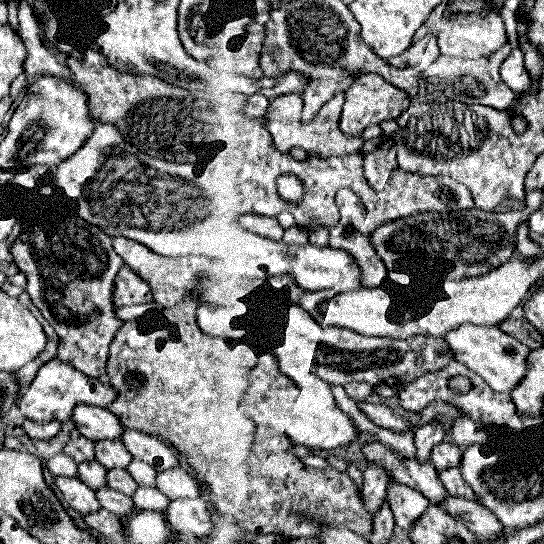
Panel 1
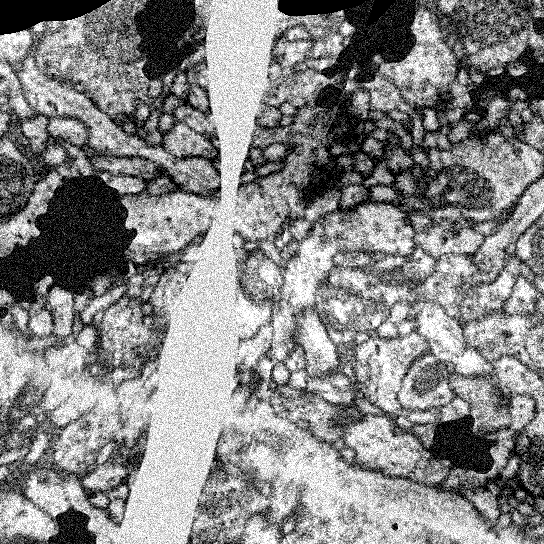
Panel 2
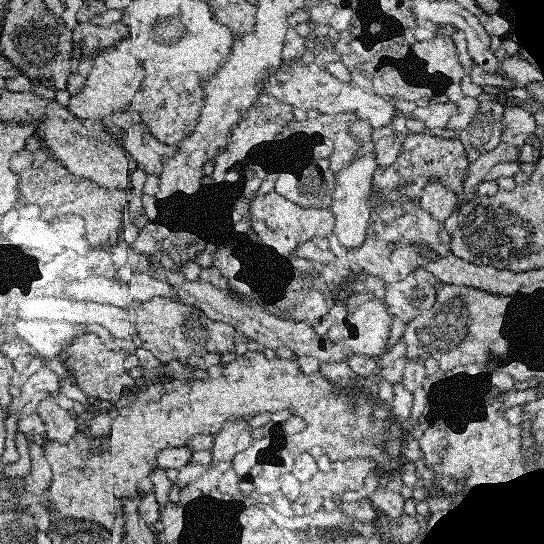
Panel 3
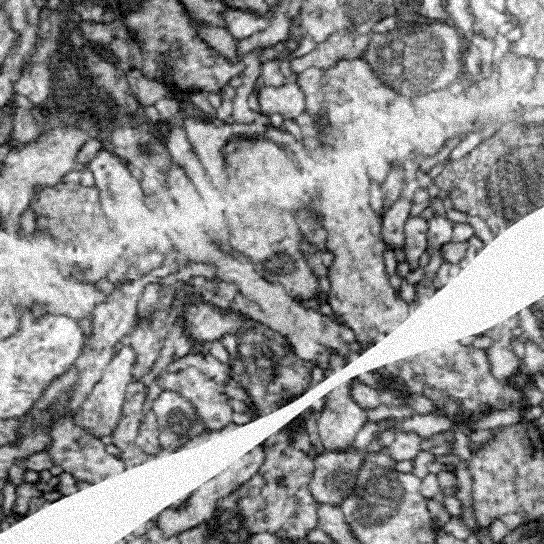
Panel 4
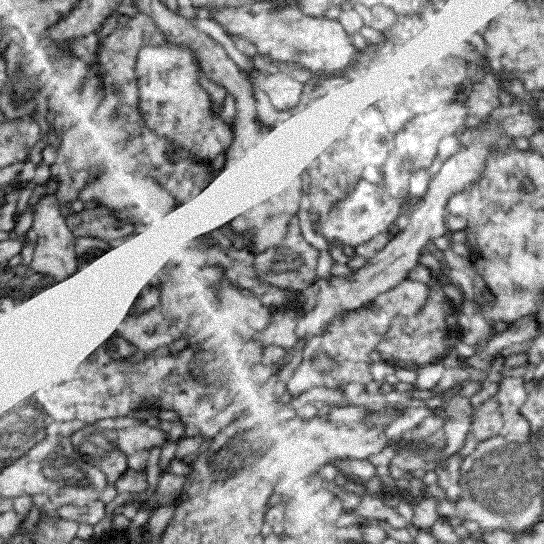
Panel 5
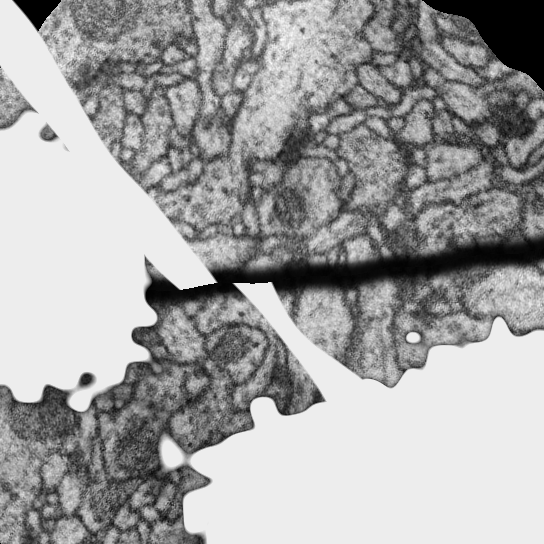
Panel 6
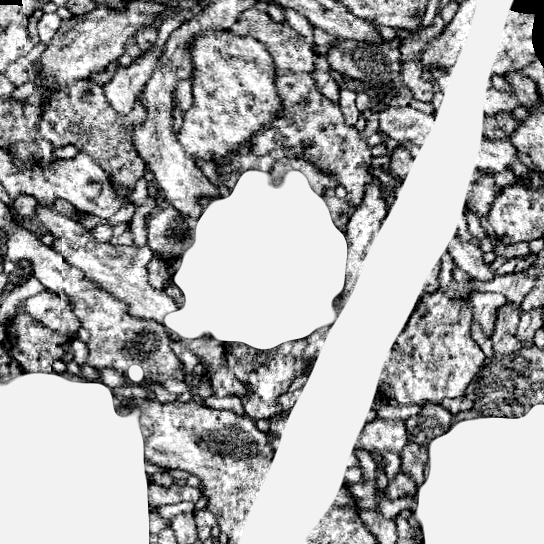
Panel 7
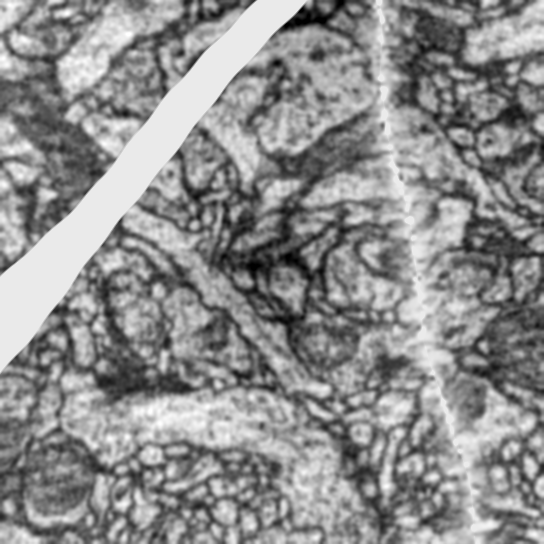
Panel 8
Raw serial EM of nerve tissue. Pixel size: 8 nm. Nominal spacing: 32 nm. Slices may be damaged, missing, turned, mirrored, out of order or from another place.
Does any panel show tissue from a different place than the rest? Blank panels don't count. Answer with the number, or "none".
1

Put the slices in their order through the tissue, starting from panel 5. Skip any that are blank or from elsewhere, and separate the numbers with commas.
5, 7, 8, 4, 3, 2, 6

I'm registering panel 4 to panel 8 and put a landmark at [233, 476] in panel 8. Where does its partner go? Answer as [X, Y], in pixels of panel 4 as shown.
[408, 246]

